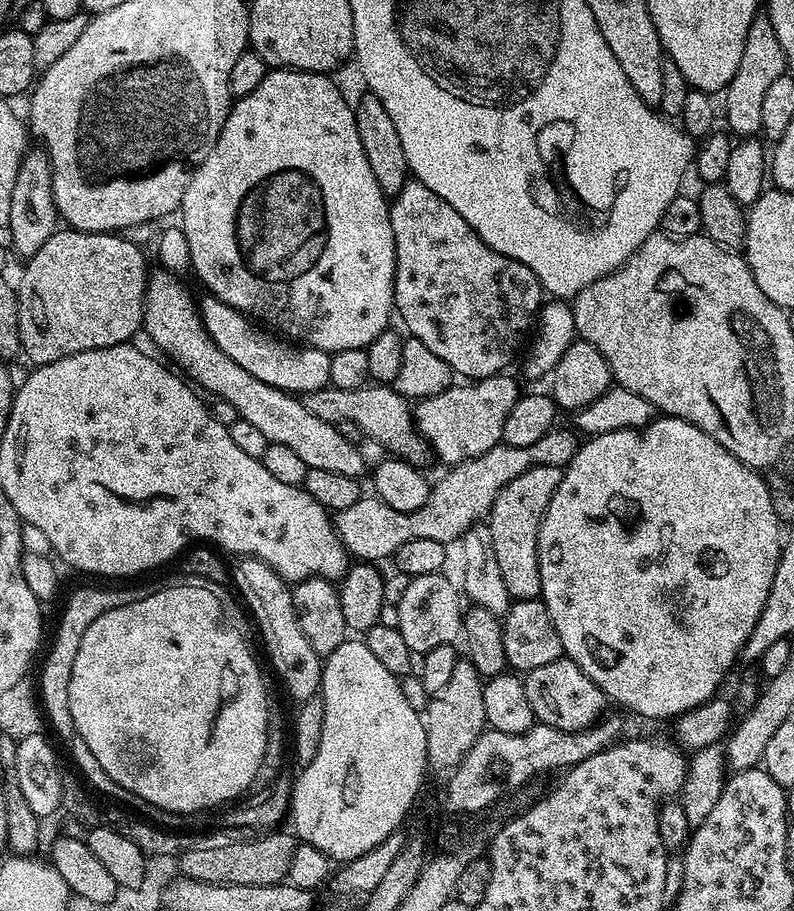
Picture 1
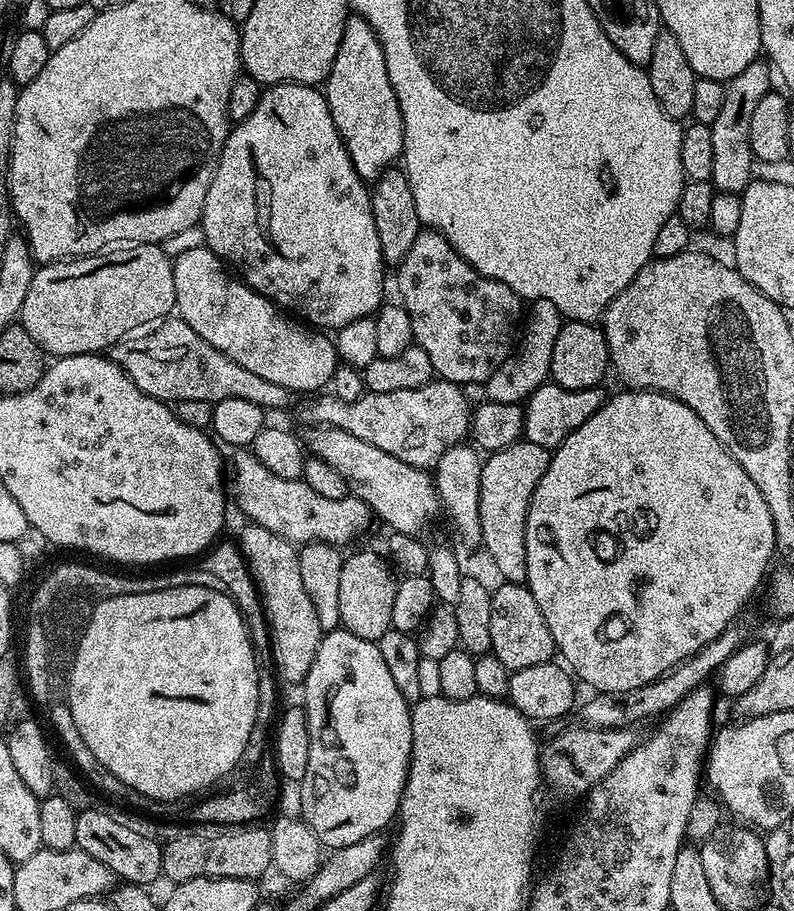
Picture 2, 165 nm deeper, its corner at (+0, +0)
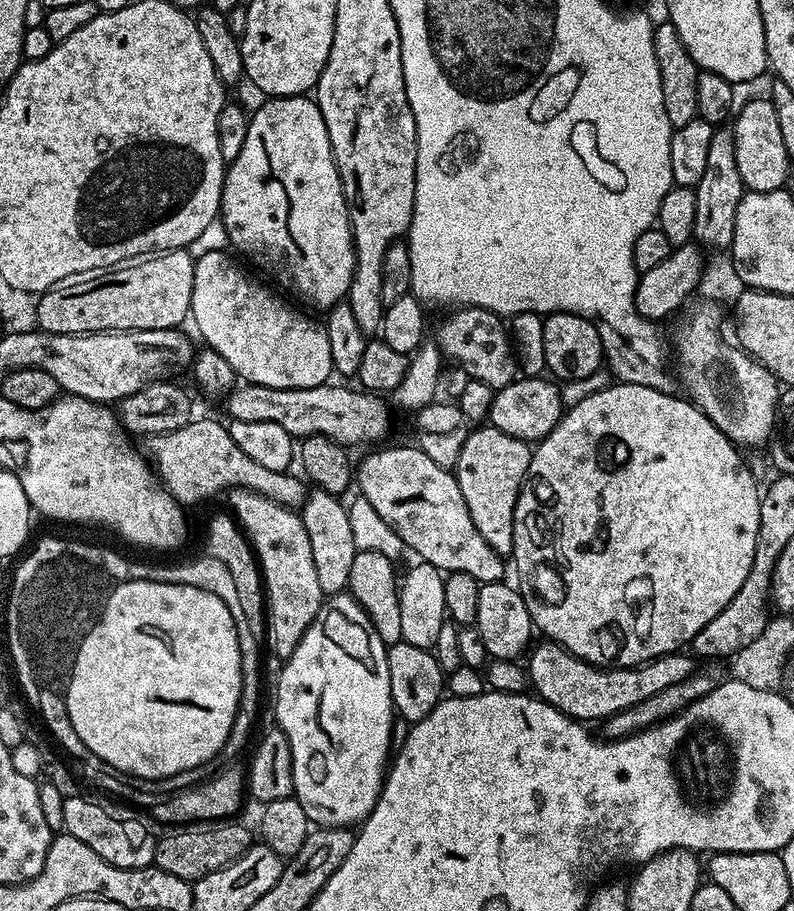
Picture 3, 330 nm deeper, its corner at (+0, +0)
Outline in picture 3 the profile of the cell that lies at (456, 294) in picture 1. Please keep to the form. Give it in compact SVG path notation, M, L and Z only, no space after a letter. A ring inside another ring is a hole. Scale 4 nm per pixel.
M460 308L453 312L456 313L449 320L441 322L434 337L434 343L441 353L447 359L449 356L465 372L465 377L486 382L486 386L494 390L505 388L511 380L517 379L516 364L512 361L514 344L505 321L481 308Z

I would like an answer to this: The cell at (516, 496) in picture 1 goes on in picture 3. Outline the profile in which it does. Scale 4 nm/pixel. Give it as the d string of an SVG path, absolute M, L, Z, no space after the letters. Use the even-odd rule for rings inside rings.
M476 426L471 429L462 442L462 454L454 475L462 498L466 498L466 510L470 510L470 519L474 521L478 534L486 538L486 546L499 556L511 557L514 546L514 506L518 502L524 477L528 475L532 448L529 441L510 438L502 430L491 426Z

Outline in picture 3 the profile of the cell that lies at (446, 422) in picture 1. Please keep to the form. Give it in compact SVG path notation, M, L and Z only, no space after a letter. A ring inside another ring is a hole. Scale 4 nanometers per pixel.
M244 382L233 387L226 397L226 403L232 420L275 422L294 438L322 434L345 446L372 444L382 439L392 424L388 417L388 404L384 401L387 399L380 394L353 388L343 388L335 382L313 388L271 388Z

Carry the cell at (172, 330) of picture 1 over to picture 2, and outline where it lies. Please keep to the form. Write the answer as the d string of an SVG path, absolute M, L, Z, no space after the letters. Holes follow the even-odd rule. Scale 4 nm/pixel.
M312 426L307 431L308 433L303 433L302 436L307 451L311 455L322 458L322 462L334 466L334 470L338 470L338 474L342 474L342 478L346 478L349 493L358 497L362 502L366 502L366 506L371 510L373 517L380 519L381 516L396 531L393 533L399 534L404 538L419 537L416 535L436 515L441 515L440 495L436 493L433 477L427 471L415 468L398 458L394 458L394 454L386 454L386 450L378 450L378 446L370 446L370 442L362 442L362 438L354 438L354 434L346 434L346 430Z

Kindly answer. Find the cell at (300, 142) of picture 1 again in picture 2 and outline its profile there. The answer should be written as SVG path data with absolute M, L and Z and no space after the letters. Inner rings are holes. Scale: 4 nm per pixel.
M273 84L261 91L258 106L254 106L250 118L239 121L229 131L222 146L220 161L216 163L216 173L210 182L210 190L206 190L206 202L198 228L199 231L204 231L203 243L206 247L215 256L219 256L225 265L235 269L239 279L267 300L271 300L273 304L295 314L301 321L317 329L335 330L346 326L346 322L354 322L363 316L372 316L382 303L380 295L384 292L386 265L382 258L382 250L378 246L378 230L374 226L372 193L369 185L358 174L358 170L354 170L354 162L350 162L350 154L338 134L338 126L334 126L328 99L324 97L319 87L311 84Z

